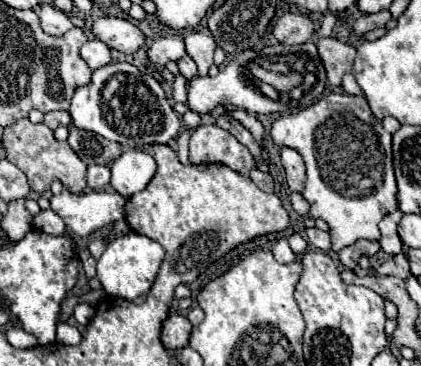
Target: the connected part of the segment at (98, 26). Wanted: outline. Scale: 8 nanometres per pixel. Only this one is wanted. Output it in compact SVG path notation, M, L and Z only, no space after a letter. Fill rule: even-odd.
M117 17L97 19L93 23L93 33L111 49L121 53L135 53L145 45L143 31L127 19L117 19Z

